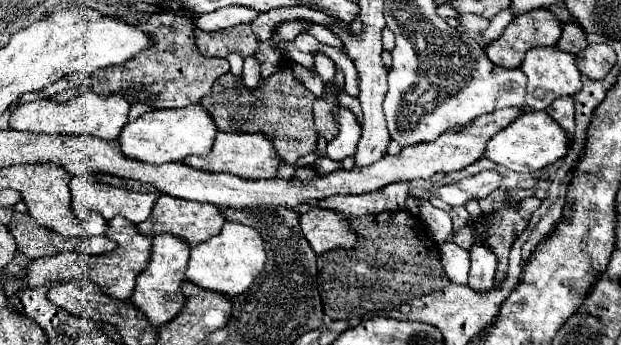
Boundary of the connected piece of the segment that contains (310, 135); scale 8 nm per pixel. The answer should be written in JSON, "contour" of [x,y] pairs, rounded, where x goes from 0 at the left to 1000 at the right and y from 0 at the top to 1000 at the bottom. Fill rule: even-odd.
{"contour":[[[459,159],[452,165],[446,206],[430,235],[417,235],[414,258],[404,264],[395,252],[391,223],[375,223],[375,212],[362,212],[346,235],[340,275],[324,287],[324,304],[343,333],[353,380],[427,386],[452,409],[452,449],[456,467],[465,478],[472,478],[481,455],[507,438],[510,426],[510,380],[501,299],[501,264],[494,264],[491,246],[475,229],[472,188]]]}

